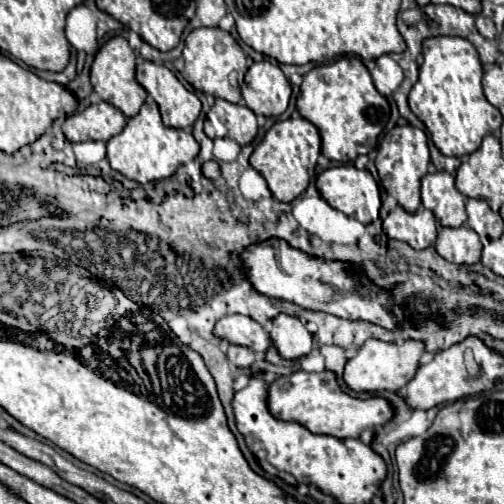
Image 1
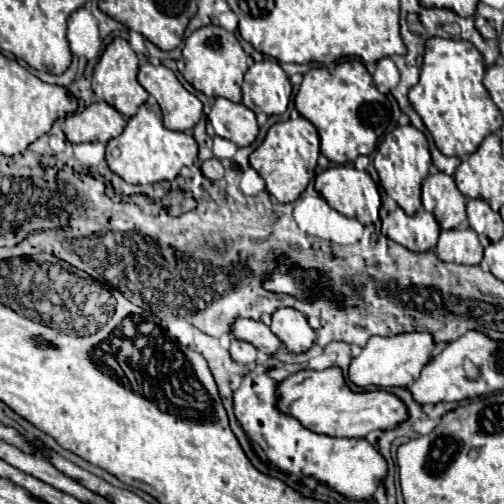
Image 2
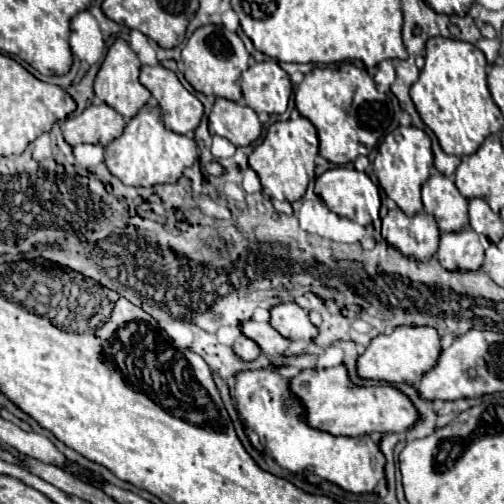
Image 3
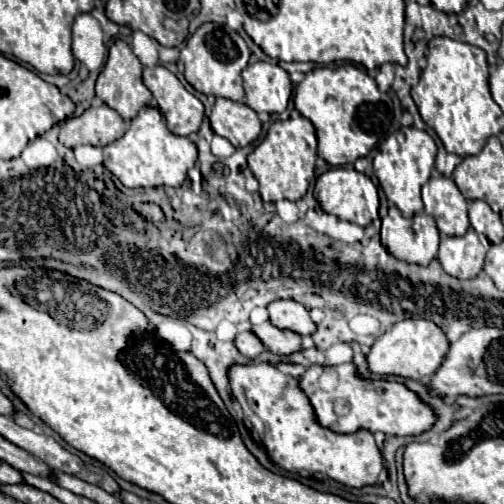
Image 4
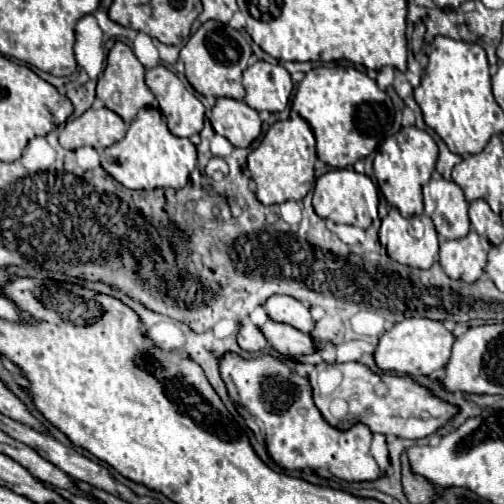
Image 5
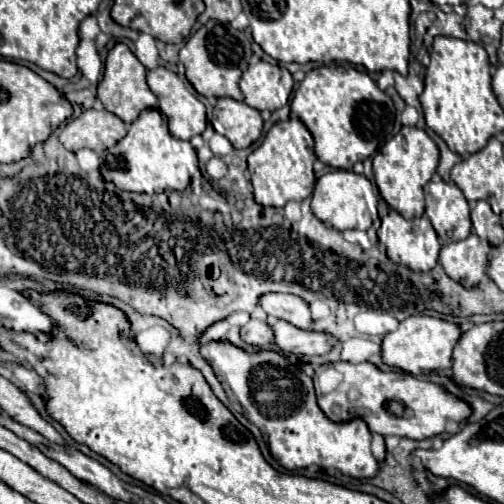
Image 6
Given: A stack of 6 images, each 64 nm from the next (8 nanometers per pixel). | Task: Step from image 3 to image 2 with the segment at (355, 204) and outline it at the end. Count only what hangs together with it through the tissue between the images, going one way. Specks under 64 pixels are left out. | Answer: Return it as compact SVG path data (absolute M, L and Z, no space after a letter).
M332 166L332 168L324 170L324 172L320 172L320 174L316 176L316 192L320 192L322 198L328 202L328 206L330 206L330 208L336 208L336 212L340 212L340 214L344 214L344 216L348 216L348 218L360 218L360 220L364 222L364 232L365 226L372 226L376 220L380 219L381 197L379 187L372 182L372 178L370 178L368 172L360 172L360 170L356 170L354 166Z

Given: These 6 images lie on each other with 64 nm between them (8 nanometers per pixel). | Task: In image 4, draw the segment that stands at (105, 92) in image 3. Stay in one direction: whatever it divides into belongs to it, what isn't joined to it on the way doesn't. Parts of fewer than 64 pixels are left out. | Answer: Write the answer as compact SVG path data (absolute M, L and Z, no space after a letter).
M116 40L110 46L110 54L108 54L106 66L104 66L104 70L100 72L100 76L96 80L96 96L104 104L108 104L112 110L116 110L126 122L130 122L138 114L138 110L152 100L152 92L142 82L142 64L132 54L130 46L124 40Z

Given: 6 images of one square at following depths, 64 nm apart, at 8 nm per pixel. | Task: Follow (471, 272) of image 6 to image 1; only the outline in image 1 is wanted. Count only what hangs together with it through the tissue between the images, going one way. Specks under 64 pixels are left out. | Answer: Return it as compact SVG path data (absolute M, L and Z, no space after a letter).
M468 226L442 228L436 240L436 252L454 264L476 264L480 262L482 244L476 232Z

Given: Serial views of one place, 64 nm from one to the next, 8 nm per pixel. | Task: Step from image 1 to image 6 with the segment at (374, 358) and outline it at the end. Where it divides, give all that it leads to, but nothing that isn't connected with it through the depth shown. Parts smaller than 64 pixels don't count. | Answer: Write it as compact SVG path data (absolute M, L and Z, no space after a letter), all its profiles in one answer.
M408 316L400 326L386 334L382 340L382 360L388 366L400 368L408 374L420 376L436 370L450 370L452 368L452 348L460 338L460 326L442 318L434 316Z

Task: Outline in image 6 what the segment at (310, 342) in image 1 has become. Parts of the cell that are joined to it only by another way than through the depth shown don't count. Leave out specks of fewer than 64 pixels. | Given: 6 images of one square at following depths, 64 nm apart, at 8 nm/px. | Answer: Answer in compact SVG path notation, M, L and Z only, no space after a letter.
M268 292L260 296L260 306L268 316L282 318L298 328L312 328L312 318L308 304L296 294L278 294Z

